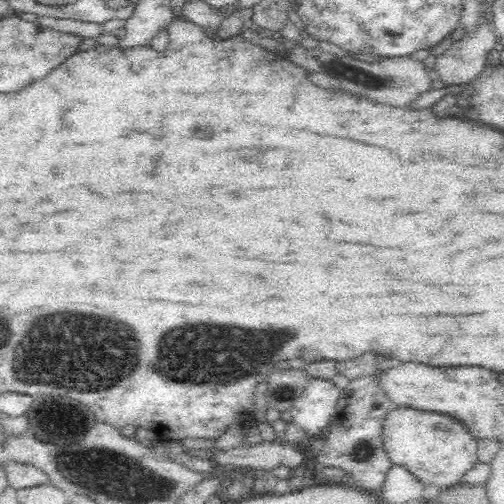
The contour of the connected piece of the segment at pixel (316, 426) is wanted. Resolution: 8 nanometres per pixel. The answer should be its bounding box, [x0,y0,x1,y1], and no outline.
[289,377,341,436]

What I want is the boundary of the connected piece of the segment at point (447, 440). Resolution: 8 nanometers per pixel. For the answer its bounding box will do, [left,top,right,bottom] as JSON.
[383,407,478,491]

